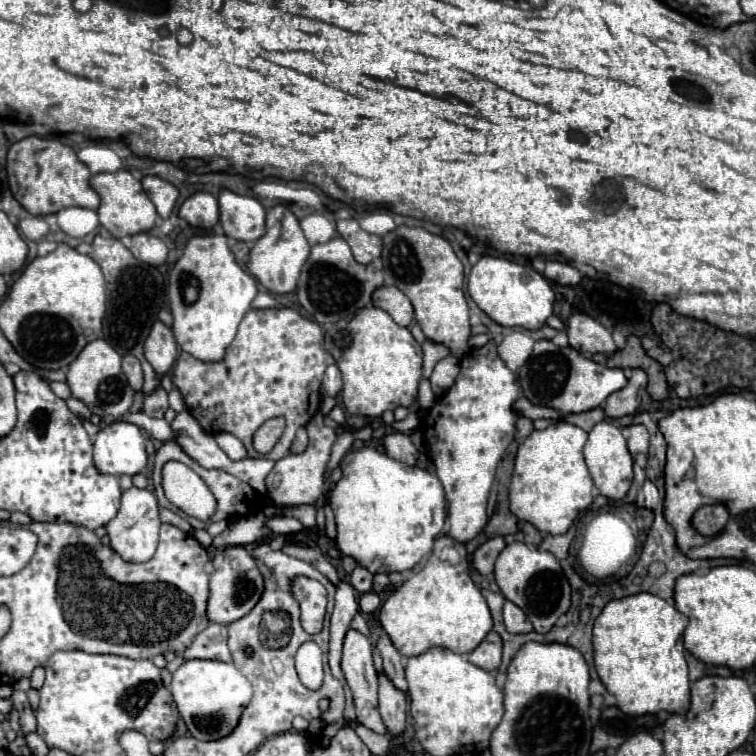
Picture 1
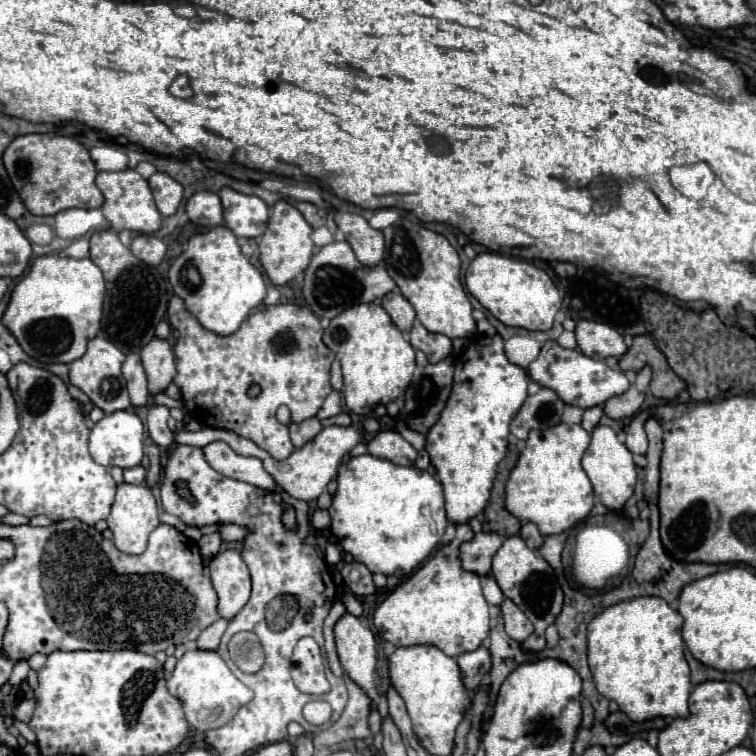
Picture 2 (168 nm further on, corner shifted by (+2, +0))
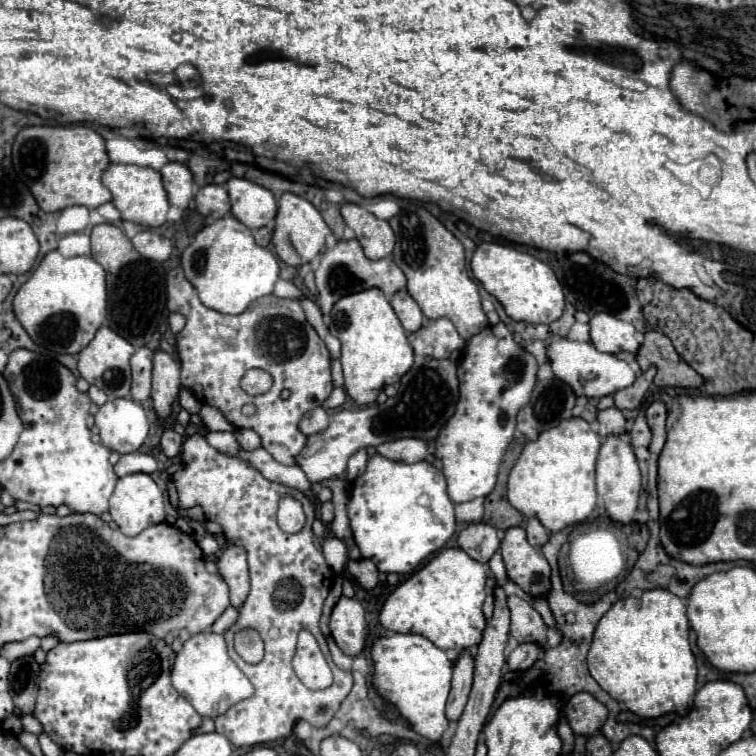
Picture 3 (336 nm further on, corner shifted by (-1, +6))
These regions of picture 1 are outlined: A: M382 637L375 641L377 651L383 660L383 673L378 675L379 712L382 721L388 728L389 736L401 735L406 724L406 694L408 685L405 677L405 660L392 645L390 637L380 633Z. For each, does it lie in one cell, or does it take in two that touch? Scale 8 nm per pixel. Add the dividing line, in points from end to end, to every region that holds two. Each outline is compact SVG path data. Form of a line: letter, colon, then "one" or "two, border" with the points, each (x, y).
A: two, border (383, 673), (393, 684), (406, 692)

